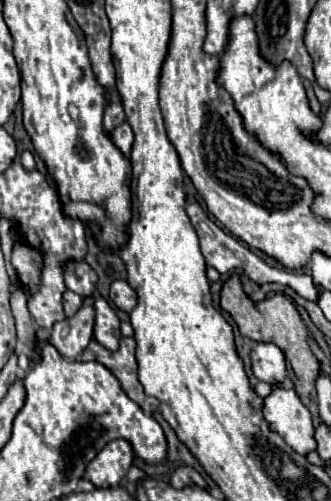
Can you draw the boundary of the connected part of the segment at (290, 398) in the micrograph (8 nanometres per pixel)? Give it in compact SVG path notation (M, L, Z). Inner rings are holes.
M271 384L271 394L263 398L263 418L295 452L307 454L315 450L313 422L309 410L301 404L293 388Z

